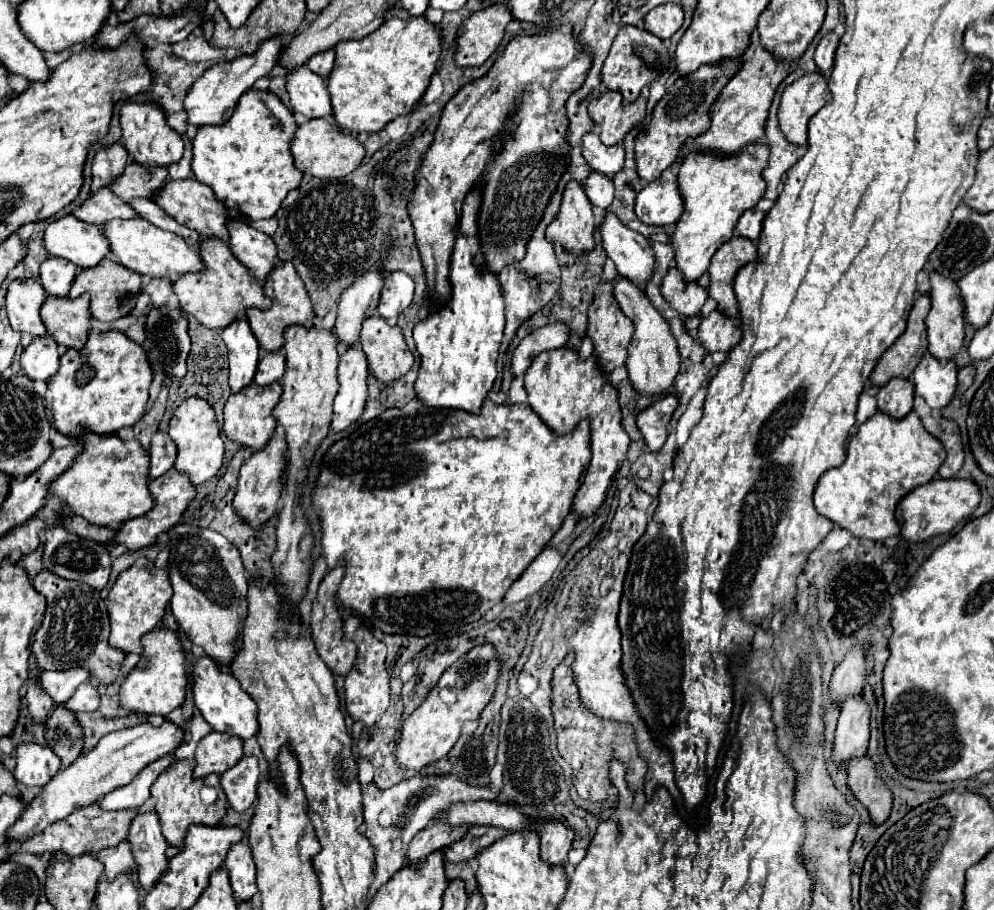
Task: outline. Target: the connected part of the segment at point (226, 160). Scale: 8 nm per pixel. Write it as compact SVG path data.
M247 90L229 118L221 126L201 126L193 138L193 174L213 188L219 202L237 208L245 220L275 216L289 190L295 190L303 174L293 166L289 142L295 134L291 110L269 90Z

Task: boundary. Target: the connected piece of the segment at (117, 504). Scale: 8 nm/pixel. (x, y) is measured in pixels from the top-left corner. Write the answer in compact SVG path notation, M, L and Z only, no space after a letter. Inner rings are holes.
M83 432L77 440L83 448L75 462L47 486L51 494L65 502L69 512L97 526L117 526L145 514L153 506L147 490L147 450L137 440L123 442L117 434L95 432Z

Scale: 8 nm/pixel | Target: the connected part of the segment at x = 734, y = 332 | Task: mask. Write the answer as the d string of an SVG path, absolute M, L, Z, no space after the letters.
M713 310L707 318L701 318L697 334L707 352L729 352L741 338L741 326L737 318L727 318Z

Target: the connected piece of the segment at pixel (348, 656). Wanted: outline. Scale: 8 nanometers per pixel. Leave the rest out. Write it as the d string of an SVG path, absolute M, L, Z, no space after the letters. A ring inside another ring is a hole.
M335 568L331 572L327 572L327 576L323 578L323 582L319 584L319 592L317 592L317 598L313 602L313 612L311 612L311 634L313 634L313 640L315 640L315 648L317 648L317 654L319 658L327 664L327 668L331 672L335 672L335 676L347 676L357 660L357 646L349 640L343 638L343 620L337 612L337 602L335 602L335 590L339 586L343 578L343 568Z

